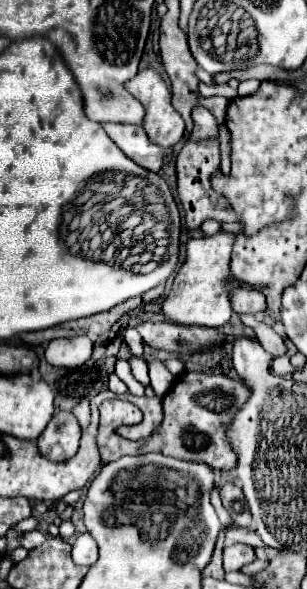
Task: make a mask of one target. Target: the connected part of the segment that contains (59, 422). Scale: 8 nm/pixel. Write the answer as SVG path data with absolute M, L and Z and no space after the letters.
M59 411L53 415L45 431L39 435L39 451L51 461L67 461L79 447L81 427L71 411Z

